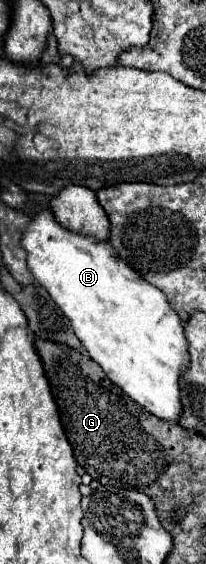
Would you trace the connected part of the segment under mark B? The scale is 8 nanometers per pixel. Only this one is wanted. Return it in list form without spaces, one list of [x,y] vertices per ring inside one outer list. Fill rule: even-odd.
[[[35,208],[31,224],[21,238],[21,246],[27,252],[29,272],[59,306],[63,316],[73,326],[75,336],[79,338],[91,360],[95,360],[103,368],[107,378],[147,412],[163,420],[179,420],[179,376],[187,370],[189,356],[183,324],[177,312],[167,304],[165,294],[143,280],[125,260],[119,260],[119,256],[115,256],[115,250],[111,250],[109,240],[97,242],[87,234],[75,234],[63,228],[53,218],[53,212],[49,208]]]

